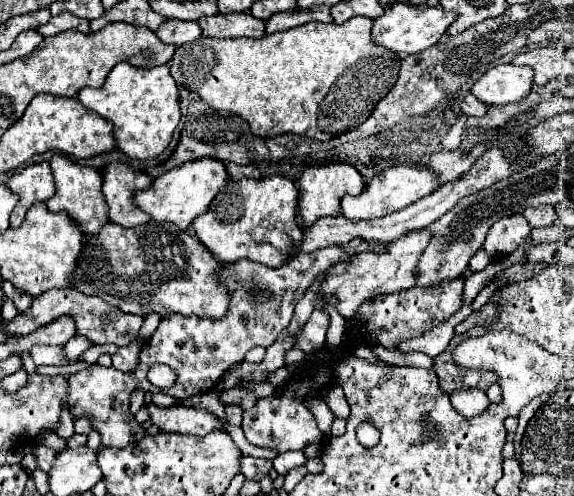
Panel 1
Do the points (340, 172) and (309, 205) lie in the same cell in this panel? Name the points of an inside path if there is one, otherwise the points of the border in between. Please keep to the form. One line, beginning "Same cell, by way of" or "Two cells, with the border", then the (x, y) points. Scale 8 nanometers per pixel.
Same cell, by way of (330, 193)

